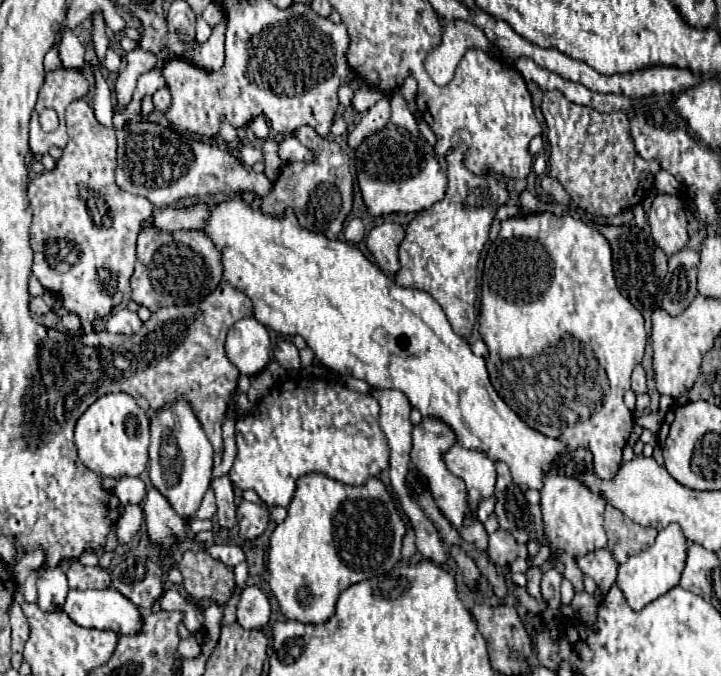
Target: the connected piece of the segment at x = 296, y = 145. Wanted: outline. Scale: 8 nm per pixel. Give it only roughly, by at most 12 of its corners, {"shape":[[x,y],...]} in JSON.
{"shape":[[284,137],[278,145],[282,163],[310,161],[312,153],[296,139]]}

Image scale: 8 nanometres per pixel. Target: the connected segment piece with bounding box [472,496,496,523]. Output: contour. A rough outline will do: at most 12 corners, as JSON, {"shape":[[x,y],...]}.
{"shape":[[494,496],[482,500],[472,515],[484,523],[494,511]]}

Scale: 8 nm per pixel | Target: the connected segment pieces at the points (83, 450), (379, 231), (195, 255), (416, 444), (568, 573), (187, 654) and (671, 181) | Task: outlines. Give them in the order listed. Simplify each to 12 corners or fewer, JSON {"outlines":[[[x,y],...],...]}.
{"outlines":[[[128,393],[78,419],[80,461],[104,477],[148,465],[150,419]],[[396,223],[372,227],[366,247],[386,275],[396,275],[404,229]],[[142,225],[130,299],[202,301],[222,281],[204,231]],[[426,417],[412,431],[412,463],[456,529],[470,515],[464,481],[446,469],[456,435]],[[548,475],[542,515],[564,578],[584,591],[578,555],[604,549],[605,499]],[[194,635],[180,641],[178,653],[184,659],[202,655]],[[668,173],[656,175],[658,193],[678,195],[680,183]]]}

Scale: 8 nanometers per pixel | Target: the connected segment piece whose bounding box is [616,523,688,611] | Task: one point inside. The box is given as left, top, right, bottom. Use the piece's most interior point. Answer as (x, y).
(643, 578)

